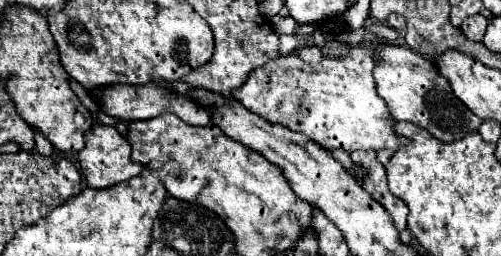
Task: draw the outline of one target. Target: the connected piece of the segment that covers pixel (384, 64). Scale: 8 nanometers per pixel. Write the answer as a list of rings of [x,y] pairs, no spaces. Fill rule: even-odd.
[[[378,45],[376,47],[376,69],[374,79],[378,87],[378,95],[386,101],[392,117],[396,121],[414,123],[426,131],[430,131],[436,139],[444,143],[452,143],[472,135],[482,125],[482,119],[476,117],[458,97],[452,93],[448,79],[444,79],[434,61],[412,53],[408,47],[400,45]]]

